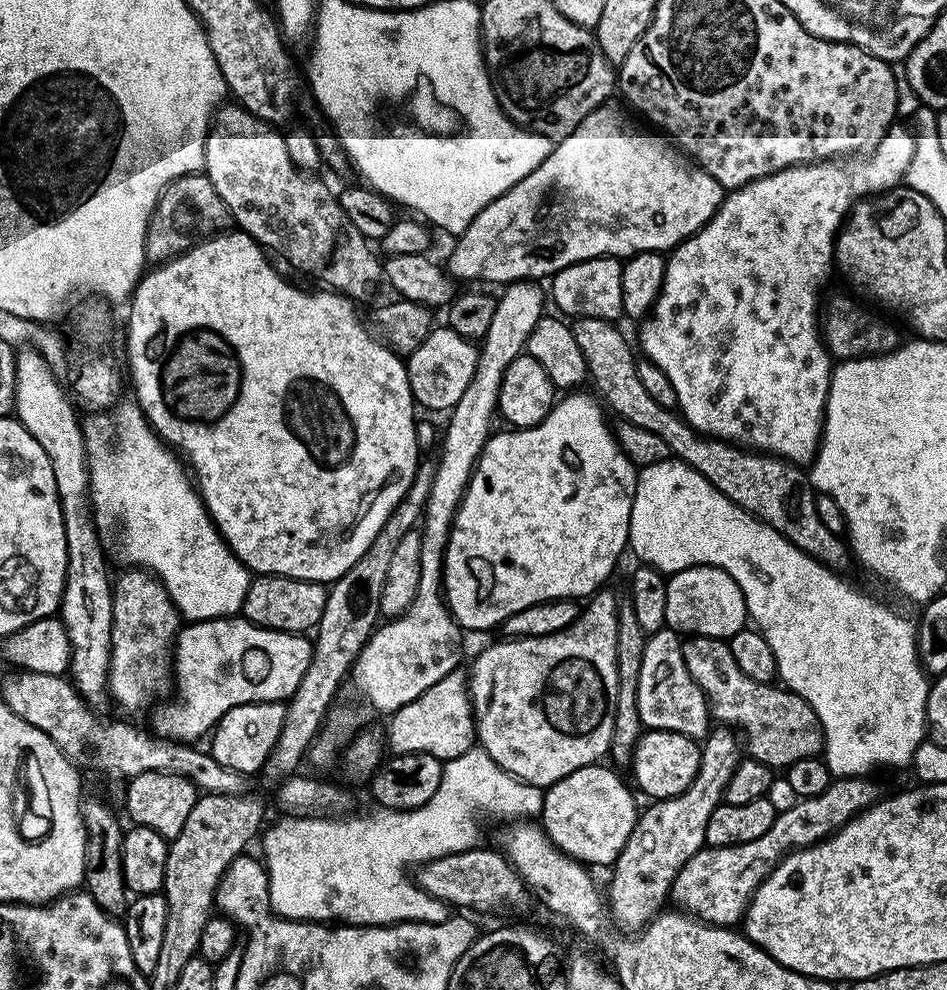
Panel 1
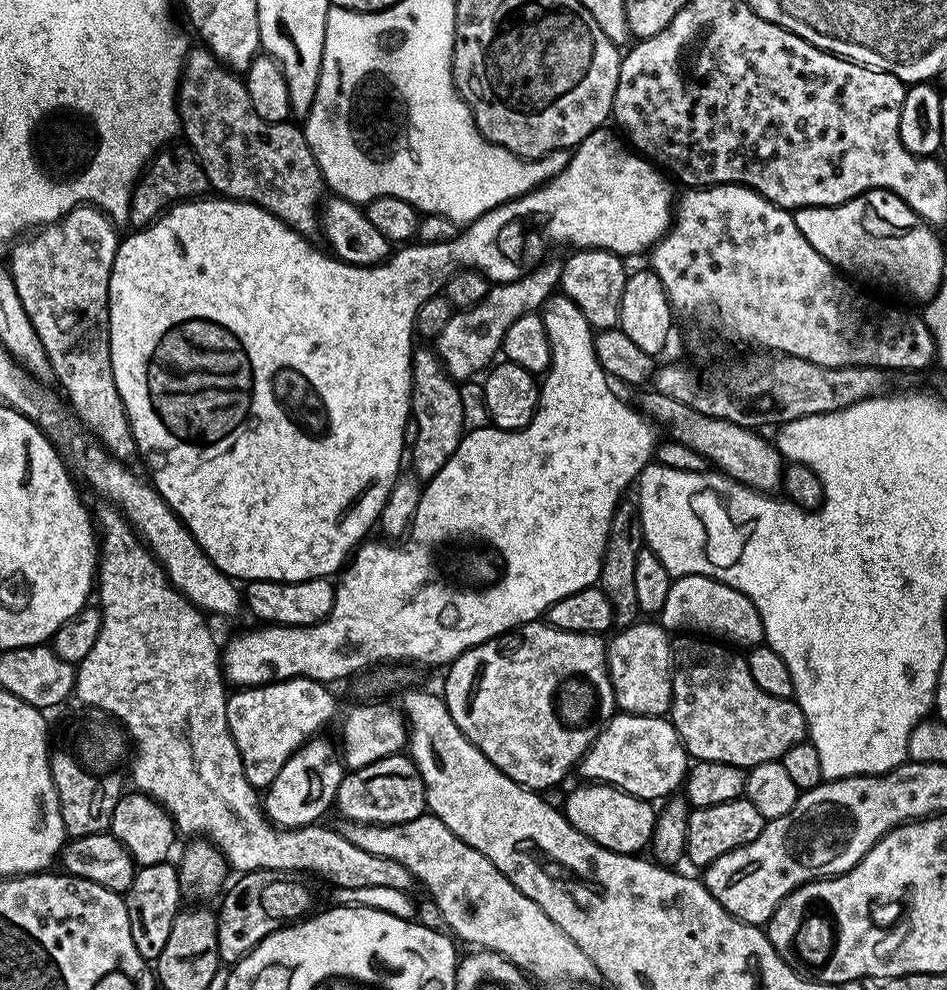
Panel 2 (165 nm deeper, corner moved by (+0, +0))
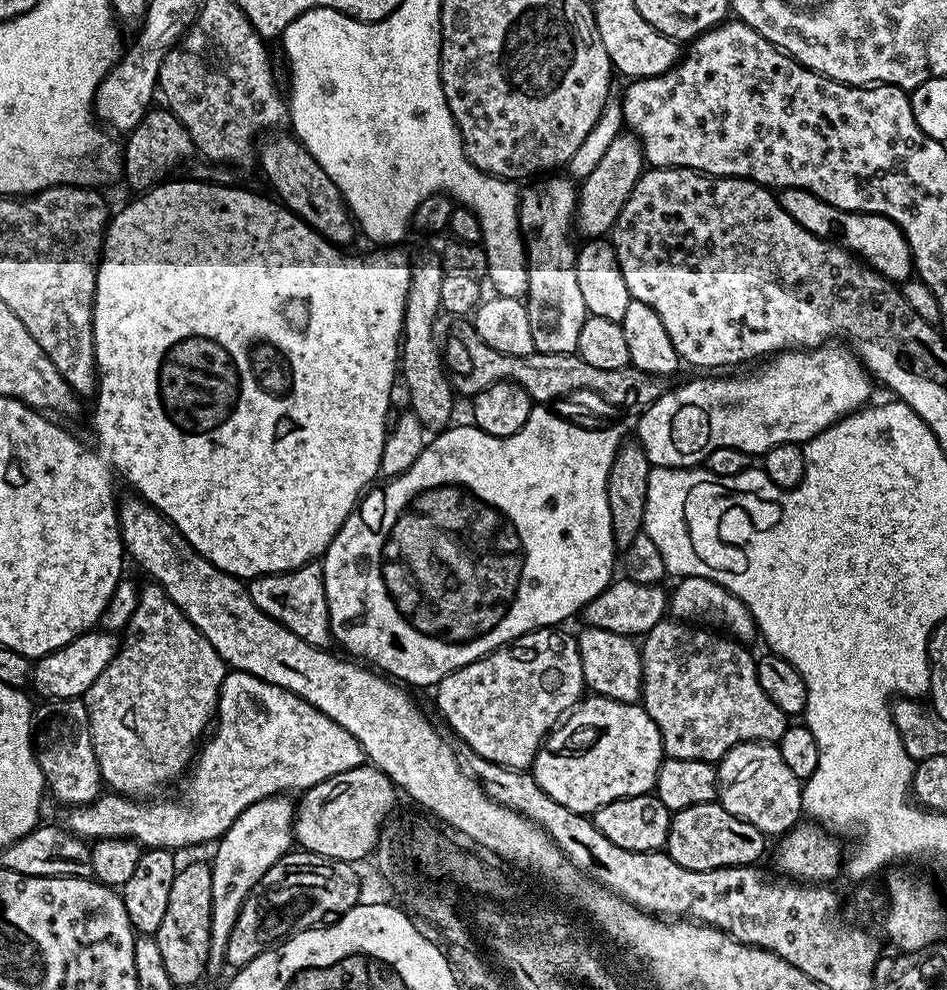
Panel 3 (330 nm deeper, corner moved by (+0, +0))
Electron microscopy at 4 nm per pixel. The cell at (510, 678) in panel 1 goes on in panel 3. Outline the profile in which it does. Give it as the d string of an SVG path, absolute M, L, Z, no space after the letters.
M550 627L528 632L502 648L495 648L489 656L446 674L446 678L435 685L436 704L445 722L473 748L471 751L475 755L504 768L531 769L542 741L580 703L586 685L577 637L560 631L564 630Z

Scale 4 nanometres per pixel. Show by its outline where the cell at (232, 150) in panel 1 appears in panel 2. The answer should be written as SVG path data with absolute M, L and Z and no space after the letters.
M196 46L184 58L184 70L180 74L178 93L180 110L180 127L185 136L187 147L199 158L206 170L209 185L216 188L221 197L233 200L245 200L265 208L282 222L286 222L301 236L315 237L321 231L320 212L322 197L326 192L324 178L320 167L316 165L314 154L304 136L303 127L292 125L292 122L271 124L258 114L254 114L248 85L237 73L227 69L207 48Z

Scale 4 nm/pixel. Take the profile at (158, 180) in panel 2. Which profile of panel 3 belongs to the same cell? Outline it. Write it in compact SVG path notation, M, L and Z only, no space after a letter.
M164 106L153 107L149 110L136 128L127 133L128 141L122 144L122 176L128 179L132 188L137 188L137 193L143 194L149 188L167 181L173 175L172 172L183 160L197 155L196 147L186 126L180 119L169 112Z

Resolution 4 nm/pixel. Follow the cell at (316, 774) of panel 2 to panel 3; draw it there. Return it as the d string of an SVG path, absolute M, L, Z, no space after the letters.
M281 794L254 802L254 806L238 814L236 821L224 831L215 845L216 857L210 860L214 898L210 920L209 969L225 967L226 942L230 938L230 930L234 930L234 922L238 922L240 908L262 878L262 874L266 874L270 866L288 855L293 847L296 804L288 800L291 799Z

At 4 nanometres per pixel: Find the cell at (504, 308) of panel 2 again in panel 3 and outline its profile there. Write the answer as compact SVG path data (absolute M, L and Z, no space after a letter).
M621 131L620 135L614 138L614 142L610 142L606 154L602 154L598 166L594 166L594 170L590 170L590 174L583 177L579 185L578 232L581 232L584 238L600 238L611 233L622 206L626 206L634 186L645 171L644 148L640 140L631 131Z

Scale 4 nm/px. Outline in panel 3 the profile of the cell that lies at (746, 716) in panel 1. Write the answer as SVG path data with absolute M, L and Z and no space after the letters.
M671 618L661 620L643 637L642 707L658 726L660 741L664 743L665 753L669 757L719 762L745 742L779 742L784 731L790 727L789 717L778 710L778 706L766 698L766 690L758 686L757 657L751 656L744 648L747 647L741 641L727 635L681 624L679 620Z

